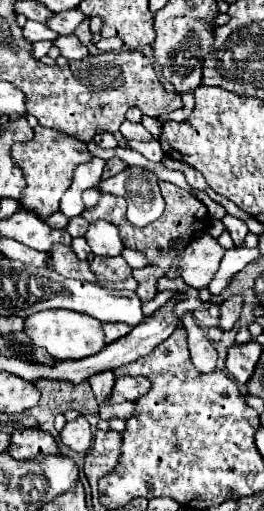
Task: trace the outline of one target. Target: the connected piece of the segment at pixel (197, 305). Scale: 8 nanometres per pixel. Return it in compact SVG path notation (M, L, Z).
M189 289L188 299L180 303L180 305L175 306L175 314L181 318L187 311L202 311L208 309L212 302L202 302L197 296L197 291L195 289Z

